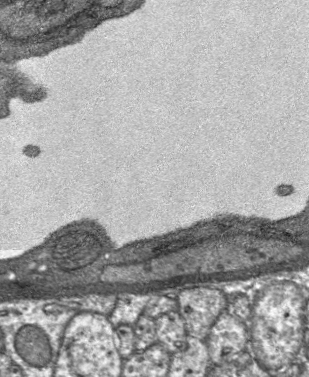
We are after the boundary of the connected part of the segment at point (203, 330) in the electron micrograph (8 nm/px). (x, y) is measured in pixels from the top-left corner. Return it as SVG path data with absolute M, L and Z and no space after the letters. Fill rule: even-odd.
M208 287L183 289L177 296L177 302L187 334L201 340L207 340L215 321L228 308L227 296Z

